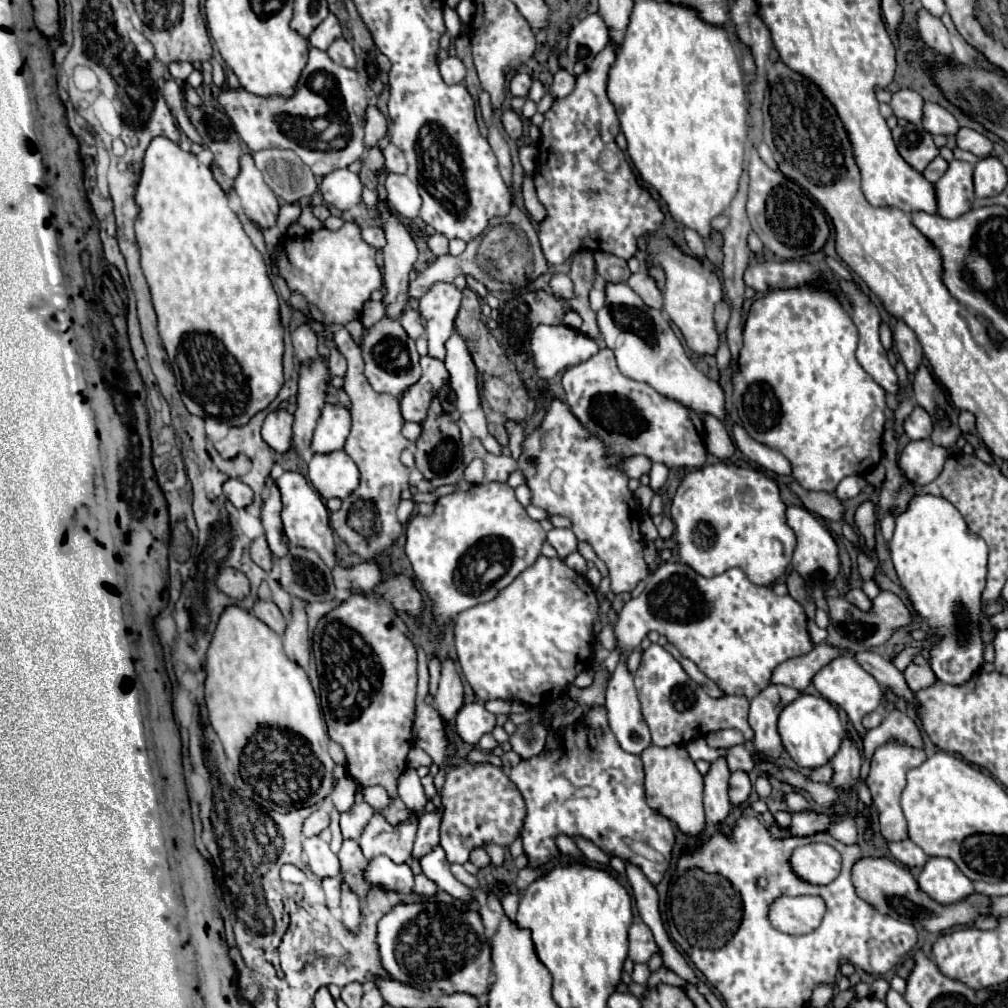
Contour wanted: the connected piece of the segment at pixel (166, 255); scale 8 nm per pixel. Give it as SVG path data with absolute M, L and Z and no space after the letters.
M157 136L151 140L151 144L145 152L145 158L143 158L143 172L141 172L139 188L135 194L135 202L139 206L139 218L135 222L135 234L137 234L137 242L139 242L139 250L141 250L141 268L143 268L143 274L147 278L147 284L151 288L153 308L155 308L157 318L159 318L159 336L163 340L167 354L169 354L169 362L173 366L173 374L177 378L177 388L181 392L183 404L195 416L201 416L201 418L213 416L213 418L217 418L229 426L243 426L259 410L267 408L275 400L275 396L279 394L279 390L283 386L283 364L281 364L281 360L283 360L283 324L279 318L279 300L277 300L277 294L275 294L273 284L269 280L269 272L267 272L267 266L263 262L263 256L259 254L259 250L253 246L253 242L245 234L243 224L237 218L237 214L229 208L227 192L213 178L211 168L201 164L193 152L181 150L181 146L169 138Z

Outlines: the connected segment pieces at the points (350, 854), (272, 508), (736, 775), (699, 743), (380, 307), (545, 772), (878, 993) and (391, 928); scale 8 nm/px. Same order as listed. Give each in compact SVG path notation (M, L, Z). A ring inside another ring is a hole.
M345 840L339 850L339 862L341 862L341 876L351 886L353 892L363 896L369 892L369 884L363 878L363 870L367 868L367 858L363 858L363 852L355 840Z
M271 486L269 498L263 502L261 520L265 528L265 540L271 550L273 560L283 558L287 554L287 538L283 538L283 522L281 522L281 498L277 486Z
M733 772L729 778L729 798L733 806L743 804L751 794L751 782L745 772Z
M697 738L695 742L689 742L689 744L685 746L685 750L687 750L687 754L689 754L689 758L691 758L693 762L697 762L697 760L713 762L713 760L717 760L721 754L725 754L725 750L709 748L709 746L705 744L705 740L703 740L703 738Z
M367 300L365 306L363 306L363 312L359 316L361 324L363 324L363 336L367 334L367 330L379 322L379 318L385 316L385 304L383 302L373 302L373 300Z
M605 706L583 710L579 724L575 720L563 728L563 732L559 730L555 740L555 750L543 750L535 758L521 760L517 768L513 766L509 772L527 804L527 818L521 832L523 850L529 860L527 866L539 868L555 858L555 854L559 854L555 844L559 834L567 834L569 838L581 836L591 840L605 854L637 866L647 880L657 886L669 868L675 832L667 818L649 808L643 790L643 762L639 756L627 754L619 742L615 742L615 736L607 724ZM625 840L645 844L647 848L659 852L665 860L649 860L631 850Z
M877 978L877 980L871 984L871 996L873 996L873 998L883 1000L883 998L887 996L887 990L889 990L889 982L883 980L883 978Z
M421 902L421 904L403 904L393 908L379 924L375 936L379 964L383 974L391 980L403 982L407 986L423 988L441 988L445 994L465 992L475 998L487 994L489 976L491 976L491 946L485 938L481 916L473 910L457 910L449 904L439 902Z

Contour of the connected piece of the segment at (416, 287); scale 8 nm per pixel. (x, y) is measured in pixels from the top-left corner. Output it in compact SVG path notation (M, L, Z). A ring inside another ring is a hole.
M473 238L465 252L459 254L459 256L451 256L451 254L443 254L439 256L435 262L431 262L423 274L419 274L413 282L411 282L411 288L409 288L409 294L411 298L421 298L435 282L449 282L453 284L453 280L457 276L471 276L475 280L479 280L481 284L485 284L487 288L493 284L489 276L485 276L477 262L475 262L475 254L477 254L477 238Z

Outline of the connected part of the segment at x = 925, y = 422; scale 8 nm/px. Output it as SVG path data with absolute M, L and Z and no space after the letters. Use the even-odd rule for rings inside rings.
M919 406L905 420L905 434L911 440L927 440L931 436L931 430L933 430L933 424L931 424L929 414L923 408L919 408Z

